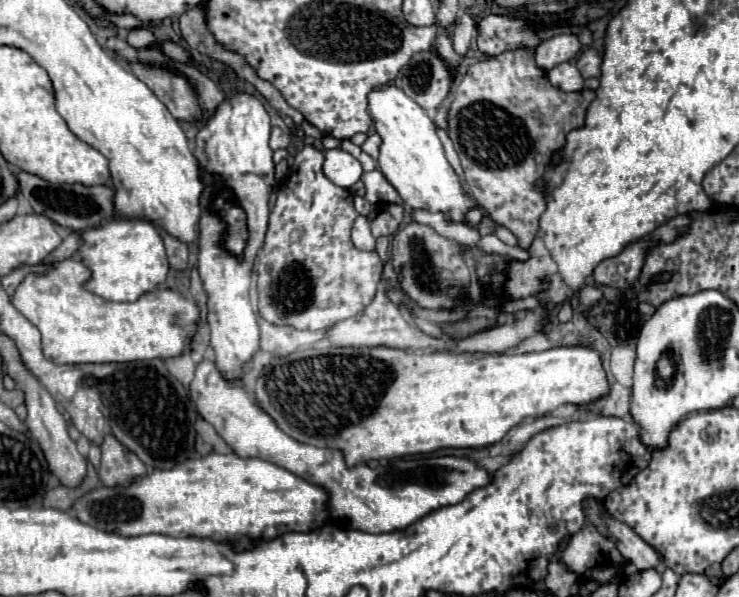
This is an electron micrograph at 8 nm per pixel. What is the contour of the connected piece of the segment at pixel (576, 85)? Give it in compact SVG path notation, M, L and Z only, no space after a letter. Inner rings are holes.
M564 62L564 64L554 66L548 72L548 78L556 88L560 88L564 92L578 92L584 88L584 78L580 76L578 68L572 62Z

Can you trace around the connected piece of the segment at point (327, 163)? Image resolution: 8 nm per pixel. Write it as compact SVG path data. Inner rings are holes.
M326 150L326 160L324 160L324 176L332 180L340 188L352 188L360 176L362 176L362 166L360 162L350 156L344 150Z

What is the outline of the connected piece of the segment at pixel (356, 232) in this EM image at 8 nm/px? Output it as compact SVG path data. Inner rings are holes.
M366 216L356 218L354 228L352 228L352 242L360 250L368 250L368 252L376 250L376 238L370 232L370 222Z

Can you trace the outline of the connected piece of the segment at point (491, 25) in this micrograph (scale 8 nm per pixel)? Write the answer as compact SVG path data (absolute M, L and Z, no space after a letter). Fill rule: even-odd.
M486 16L480 24L478 48L488 56L502 54L508 48L528 48L534 50L540 40L534 30L526 28L524 20L512 20L508 16Z

